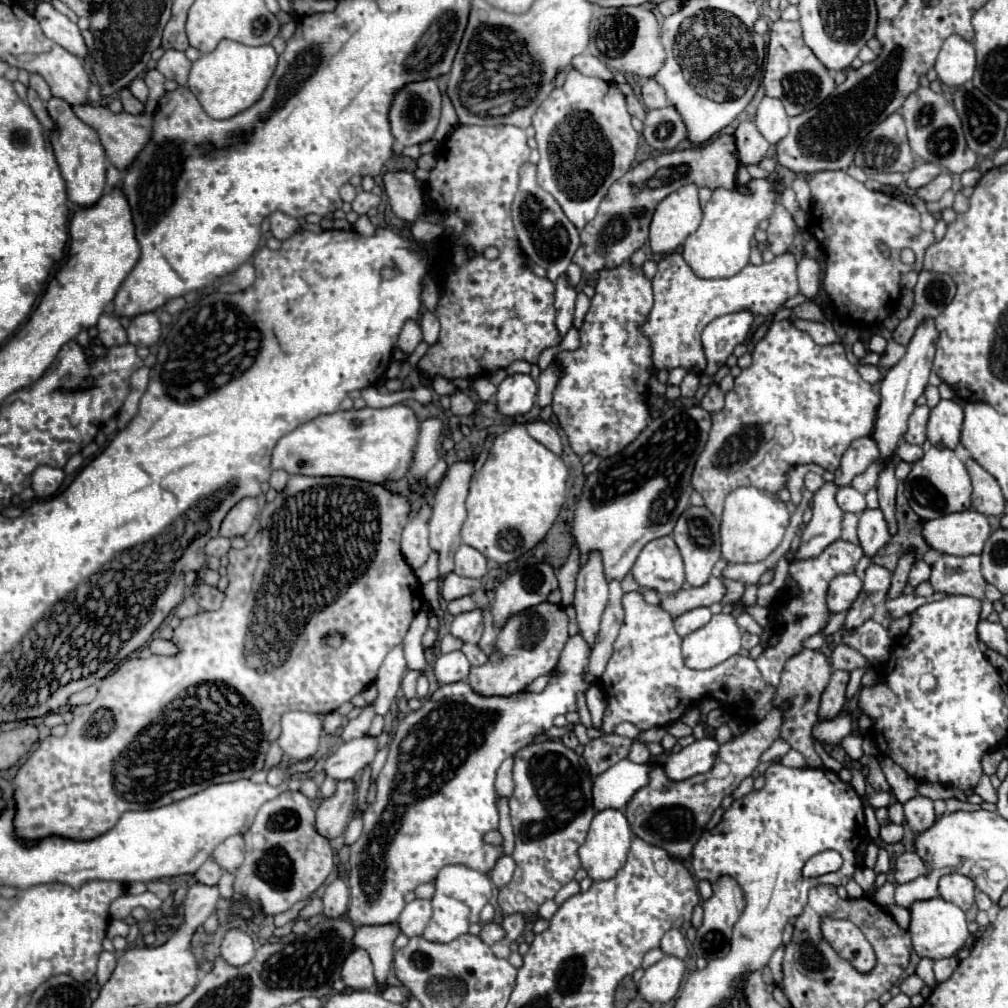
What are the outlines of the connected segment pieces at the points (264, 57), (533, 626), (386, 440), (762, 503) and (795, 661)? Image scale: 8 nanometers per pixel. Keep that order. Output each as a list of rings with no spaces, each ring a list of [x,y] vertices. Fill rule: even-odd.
[[[230,39],[218,43],[212,53],[202,55],[198,61],[192,63],[188,89],[196,95],[204,111],[214,119],[228,119],[236,113],[252,107],[264,93],[274,69],[276,69],[278,55],[272,45],[258,45],[248,47]]]
[[[540,603],[530,607],[514,617],[500,629],[496,647],[498,651],[490,655],[486,665],[472,667],[468,683],[480,695],[512,695],[526,689],[530,681],[540,675],[548,675],[568,641],[568,617],[562,605],[554,603]],[[524,615],[524,617],[522,617]]]
[[[402,403],[382,409],[350,409],[350,411],[336,411],[330,415],[320,415],[298,429],[284,435],[272,453],[272,469],[282,469],[290,475],[312,475],[312,477],[352,477],[358,481],[370,481],[384,485],[388,481],[402,479],[414,459],[414,449],[418,443],[418,429],[420,421],[414,411]]]
[[[740,487],[732,491],[726,497],[722,523],[720,523],[722,559],[726,559],[728,563],[764,561],[782,543],[788,523],[790,523],[790,513],[776,493],[756,487]]]
[[[802,649],[800,653],[796,653],[794,657],[790,657],[784,665],[782,671],[782,679],[780,679],[780,687],[774,699],[774,705],[790,699],[792,707],[784,713],[784,725],[780,731],[780,737],[796,751],[799,751],[806,761],[808,767],[812,769],[820,769],[822,767],[822,759],[812,747],[812,725],[816,723],[816,713],[818,713],[818,703],[820,703],[820,693],[826,689],[828,679],[832,675],[832,665],[828,663],[828,659],[820,653],[820,651],[812,651],[812,649]]]

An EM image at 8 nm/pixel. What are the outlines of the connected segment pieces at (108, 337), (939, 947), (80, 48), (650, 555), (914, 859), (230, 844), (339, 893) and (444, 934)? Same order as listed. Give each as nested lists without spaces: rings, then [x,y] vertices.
[[[104,313],[98,321],[98,339],[102,341],[104,347],[114,347],[114,345],[124,345],[128,343],[126,331],[120,325],[118,317],[114,313]]]
[[[942,897],[928,899],[928,901],[916,901],[910,907],[910,937],[912,937],[912,947],[918,953],[918,957],[928,957],[928,959],[946,959],[958,955],[958,951],[966,945],[970,931],[966,927],[966,915],[960,907],[954,903],[944,901]]]
[[[38,1],[34,17],[38,19],[44,35],[52,41],[56,41],[60,47],[68,49],[68,53],[76,55],[78,59],[88,57],[88,47],[80,35],[80,29],[76,23],[72,23],[68,17],[58,13],[52,3]]]
[[[670,535],[646,543],[640,551],[632,575],[640,587],[656,589],[660,595],[672,595],[684,585],[684,565],[680,551]]]
[[[906,851],[896,859],[896,865],[894,865],[896,883],[908,883],[908,881],[912,881],[924,873],[926,873],[926,865],[916,853]]]
[[[232,835],[226,841],[222,841],[212,857],[220,863],[224,871],[236,871],[244,861],[244,839],[242,835]]]
[[[334,879],[324,891],[324,915],[326,917],[342,917],[348,911],[348,885],[344,879]]]
[[[448,865],[444,867],[438,877],[436,877],[436,895],[432,899],[432,909],[434,915],[424,929],[422,937],[434,943],[448,943],[464,933],[468,933],[468,927],[472,923],[478,923],[482,907],[490,901],[492,897],[492,883],[490,877],[484,873],[478,873],[474,869],[462,867],[462,865]]]

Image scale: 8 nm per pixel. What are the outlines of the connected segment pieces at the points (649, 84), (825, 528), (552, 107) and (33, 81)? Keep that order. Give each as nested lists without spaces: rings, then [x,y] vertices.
[[[654,79],[644,81],[644,85],[642,85],[642,101],[644,101],[646,109],[658,109],[658,107],[668,105],[664,89]]]
[[[824,483],[824,487],[814,493],[812,519],[800,535],[798,559],[818,557],[830,543],[840,539],[844,511],[836,503],[838,489],[836,483]]]
[[[570,69],[562,87],[556,87],[548,99],[534,113],[534,129],[540,151],[538,181],[540,187],[556,197],[566,217],[582,229],[598,213],[598,205],[610,185],[618,181],[630,167],[636,155],[640,133],[632,127],[632,115],[626,109],[626,97],[618,83],[602,81],[598,77],[586,77],[576,69]]]
[[[36,73],[30,75],[30,83],[28,83],[28,87],[32,87],[32,89],[40,95],[42,101],[48,101],[48,99],[52,97],[52,95],[50,95],[50,87],[48,87],[48,83],[46,83],[40,75],[36,75]]]

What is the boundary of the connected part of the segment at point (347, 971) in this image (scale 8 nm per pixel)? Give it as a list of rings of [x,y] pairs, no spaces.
[[[354,949],[348,959],[344,961],[342,967],[342,981],[348,989],[352,991],[366,991],[370,989],[374,981],[374,971],[372,971],[372,961],[364,949]]]

